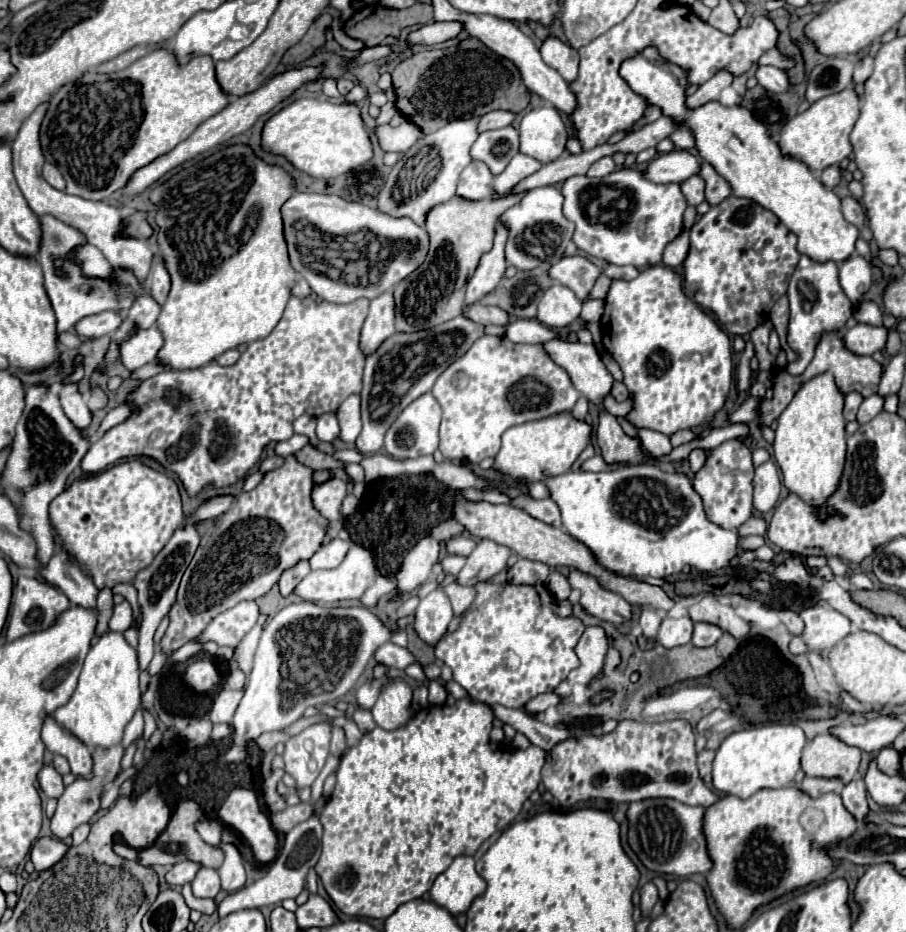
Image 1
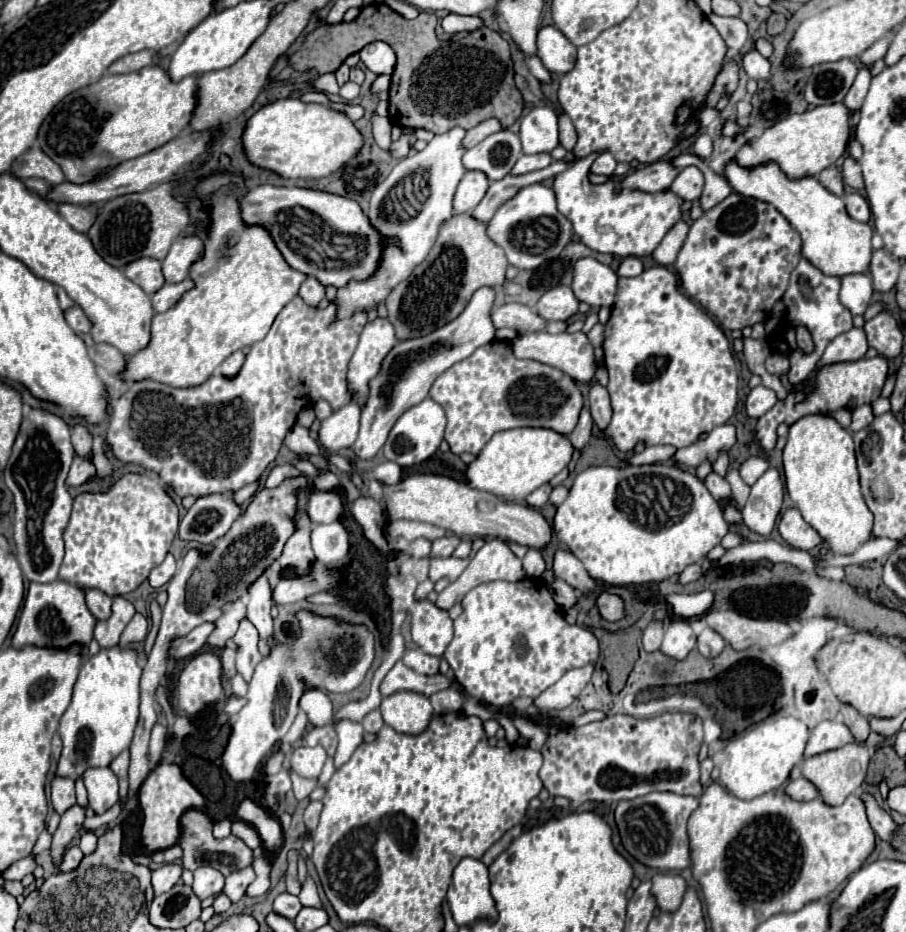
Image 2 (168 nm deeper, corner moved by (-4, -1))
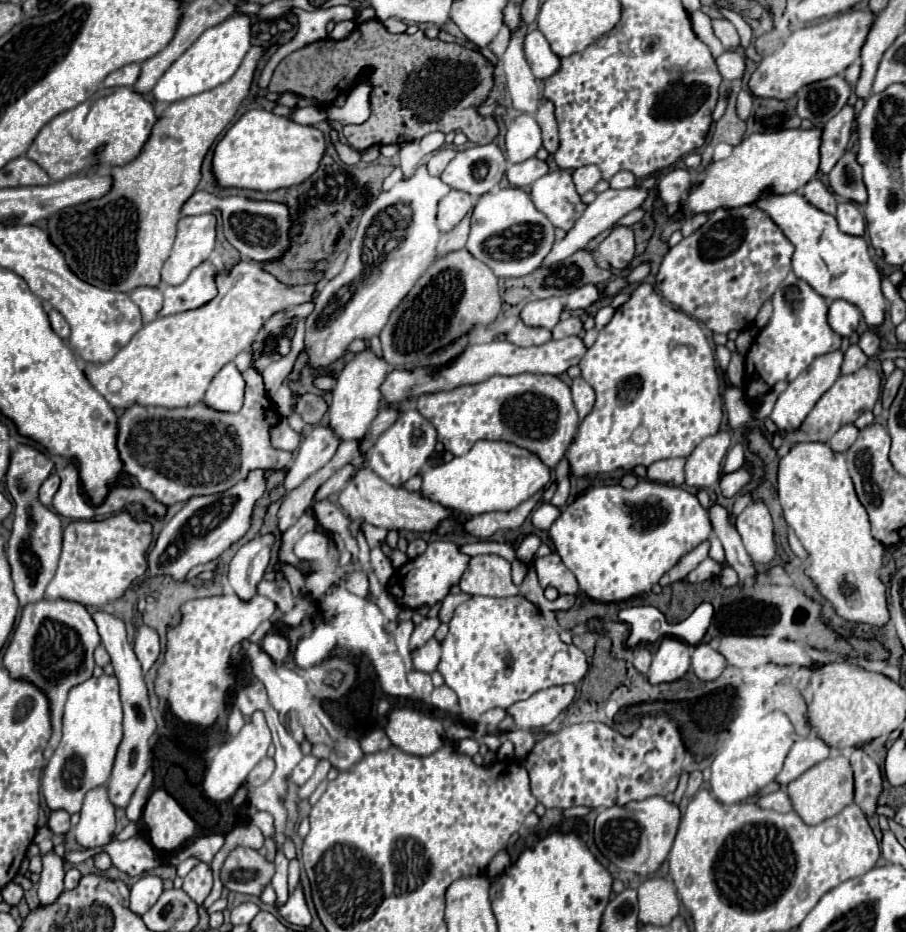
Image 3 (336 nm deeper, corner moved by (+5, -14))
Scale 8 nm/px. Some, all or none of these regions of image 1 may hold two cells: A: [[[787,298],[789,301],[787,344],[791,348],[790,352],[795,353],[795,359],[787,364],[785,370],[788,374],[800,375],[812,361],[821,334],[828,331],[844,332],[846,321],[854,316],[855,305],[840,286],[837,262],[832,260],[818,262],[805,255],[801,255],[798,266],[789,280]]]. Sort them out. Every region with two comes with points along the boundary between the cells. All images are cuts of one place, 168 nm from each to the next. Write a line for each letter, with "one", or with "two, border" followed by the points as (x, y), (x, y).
A: one

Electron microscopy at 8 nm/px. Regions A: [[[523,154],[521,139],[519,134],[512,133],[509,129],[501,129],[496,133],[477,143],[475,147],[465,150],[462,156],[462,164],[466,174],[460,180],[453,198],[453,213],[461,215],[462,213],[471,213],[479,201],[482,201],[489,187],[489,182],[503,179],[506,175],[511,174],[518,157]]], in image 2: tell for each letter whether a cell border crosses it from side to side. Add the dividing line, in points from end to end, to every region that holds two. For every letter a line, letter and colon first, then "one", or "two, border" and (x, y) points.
A: two, border (467, 170), (476, 169), (482, 172), (489, 181)

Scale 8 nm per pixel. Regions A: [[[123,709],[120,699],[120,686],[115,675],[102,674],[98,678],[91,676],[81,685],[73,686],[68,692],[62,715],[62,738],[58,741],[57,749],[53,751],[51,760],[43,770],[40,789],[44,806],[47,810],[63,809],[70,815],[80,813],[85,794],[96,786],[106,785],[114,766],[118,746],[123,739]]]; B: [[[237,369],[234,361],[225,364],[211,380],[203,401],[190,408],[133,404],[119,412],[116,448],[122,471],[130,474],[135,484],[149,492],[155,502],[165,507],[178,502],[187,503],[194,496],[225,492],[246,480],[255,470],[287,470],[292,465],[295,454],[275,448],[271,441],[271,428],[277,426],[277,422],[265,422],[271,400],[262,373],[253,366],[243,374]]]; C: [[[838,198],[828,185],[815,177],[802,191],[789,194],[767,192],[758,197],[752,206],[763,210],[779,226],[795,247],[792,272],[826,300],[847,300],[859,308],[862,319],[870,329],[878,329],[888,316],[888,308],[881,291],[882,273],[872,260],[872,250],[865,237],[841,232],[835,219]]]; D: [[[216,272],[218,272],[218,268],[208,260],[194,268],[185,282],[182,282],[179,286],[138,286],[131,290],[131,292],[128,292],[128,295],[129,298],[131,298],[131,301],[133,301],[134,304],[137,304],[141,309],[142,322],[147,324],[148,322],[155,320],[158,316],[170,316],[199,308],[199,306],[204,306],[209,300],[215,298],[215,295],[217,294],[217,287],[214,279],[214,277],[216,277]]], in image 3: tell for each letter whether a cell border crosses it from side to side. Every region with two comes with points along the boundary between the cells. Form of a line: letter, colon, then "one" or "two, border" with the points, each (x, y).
A: one
B: two, border (242, 374), (244, 381), (243, 401), (236, 411), (215, 409), (201, 402)
C: two, border (801, 191), (802, 195), (816, 207), (834, 215)
D: two, border (161, 287), (163, 301), (159, 315)

